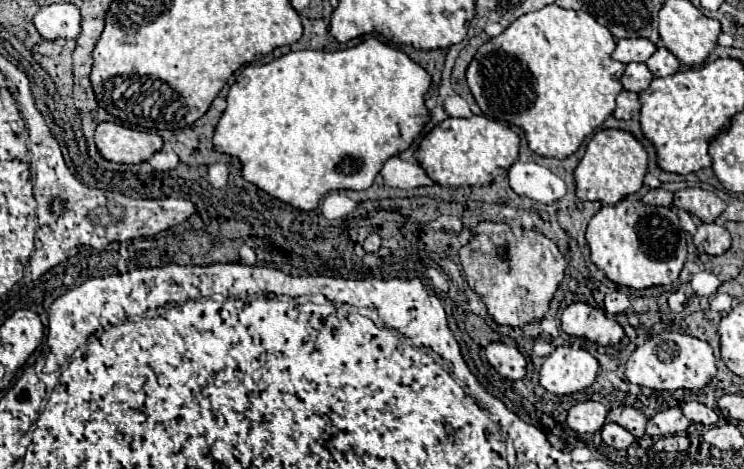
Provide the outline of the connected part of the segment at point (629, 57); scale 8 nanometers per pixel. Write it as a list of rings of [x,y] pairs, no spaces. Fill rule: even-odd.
[[[618,39],[616,51],[612,57],[620,63],[632,63],[632,61],[648,61],[652,53],[656,51],[656,45],[650,39]]]

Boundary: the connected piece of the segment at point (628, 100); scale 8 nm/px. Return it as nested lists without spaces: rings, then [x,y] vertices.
[[[622,91],[616,97],[616,109],[614,109],[614,117],[616,119],[632,119],[636,117],[640,111],[640,101],[638,101],[638,93],[634,91]]]

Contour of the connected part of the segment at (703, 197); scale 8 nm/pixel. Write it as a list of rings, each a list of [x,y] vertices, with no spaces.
[[[680,189],[674,193],[674,205],[696,215],[704,223],[716,221],[724,213],[724,207],[728,207],[724,199],[706,189]]]

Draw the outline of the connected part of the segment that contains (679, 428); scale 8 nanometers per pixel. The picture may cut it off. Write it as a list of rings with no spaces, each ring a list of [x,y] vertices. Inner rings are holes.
[[[680,407],[674,409],[664,409],[660,413],[656,413],[648,425],[646,425],[646,435],[650,437],[662,437],[662,435],[676,435],[686,431],[686,427],[690,425],[690,421],[684,417]]]

